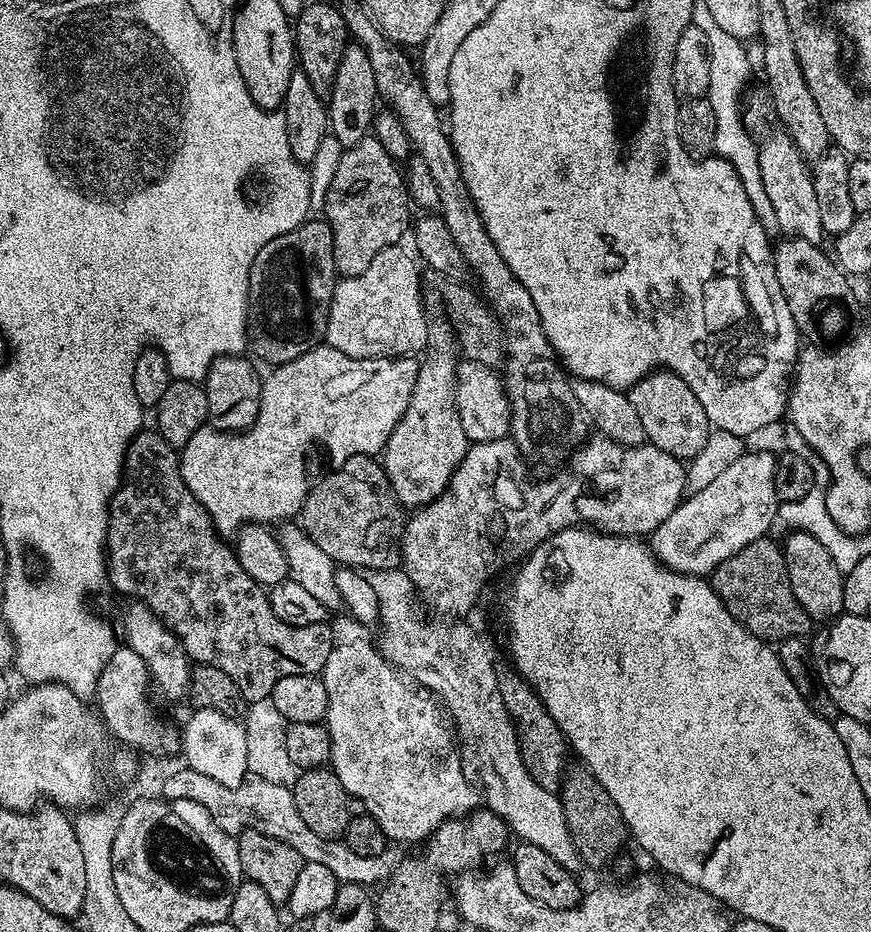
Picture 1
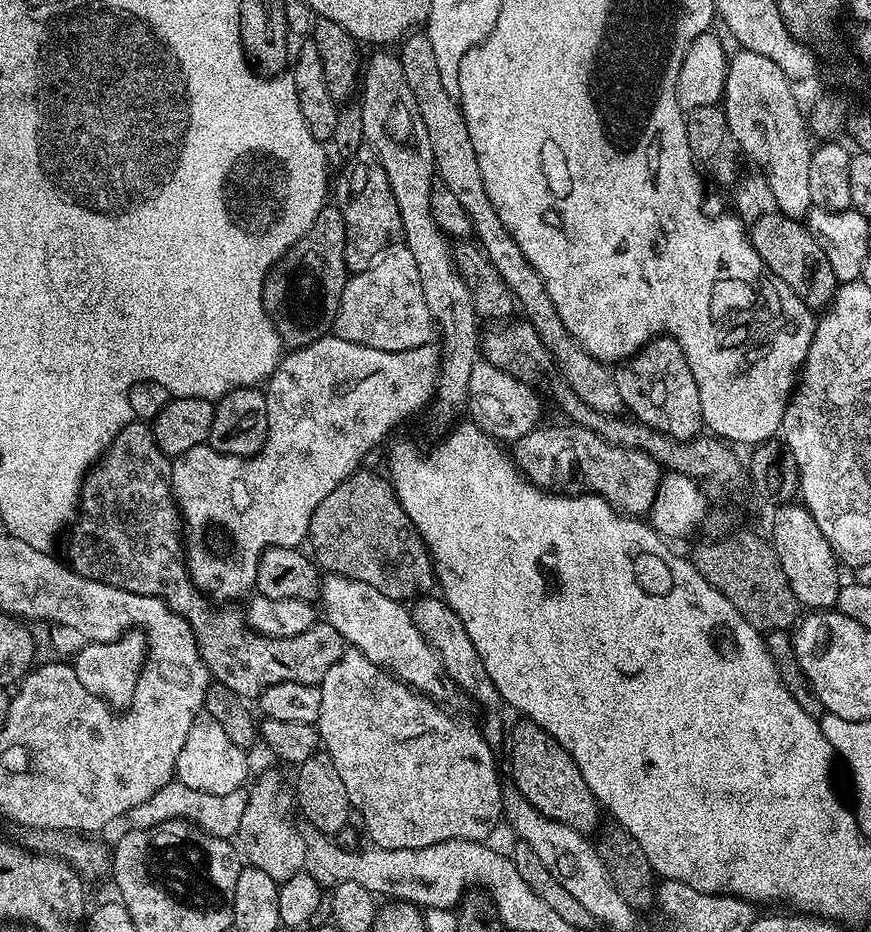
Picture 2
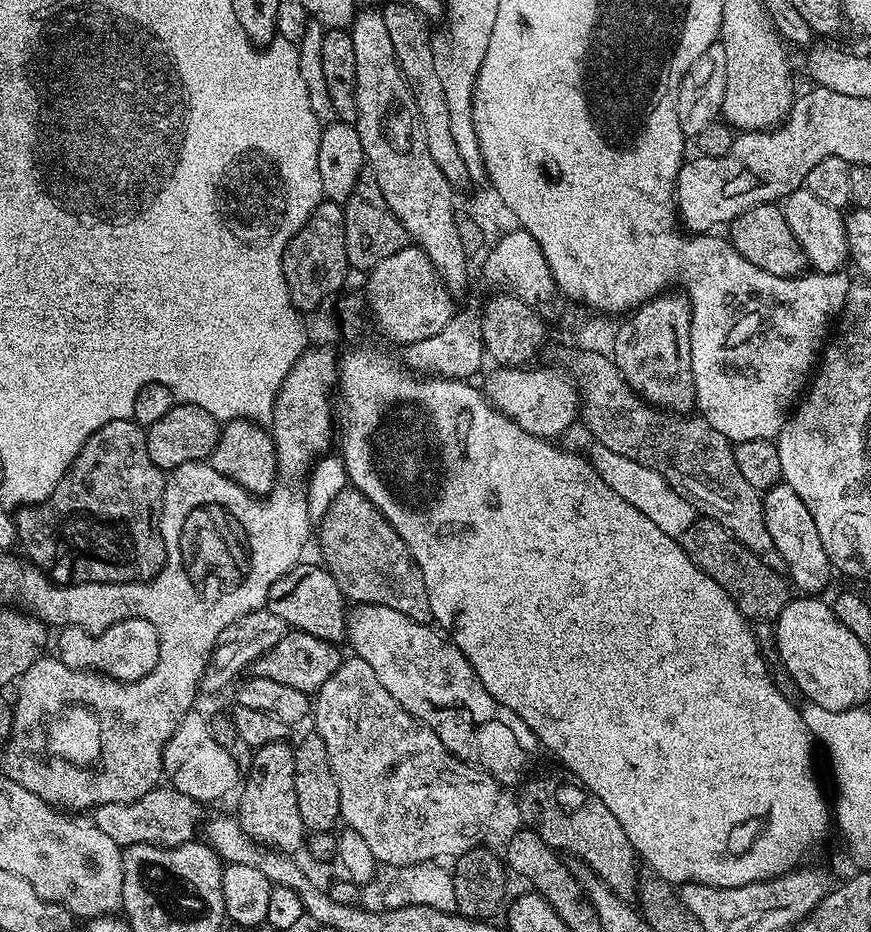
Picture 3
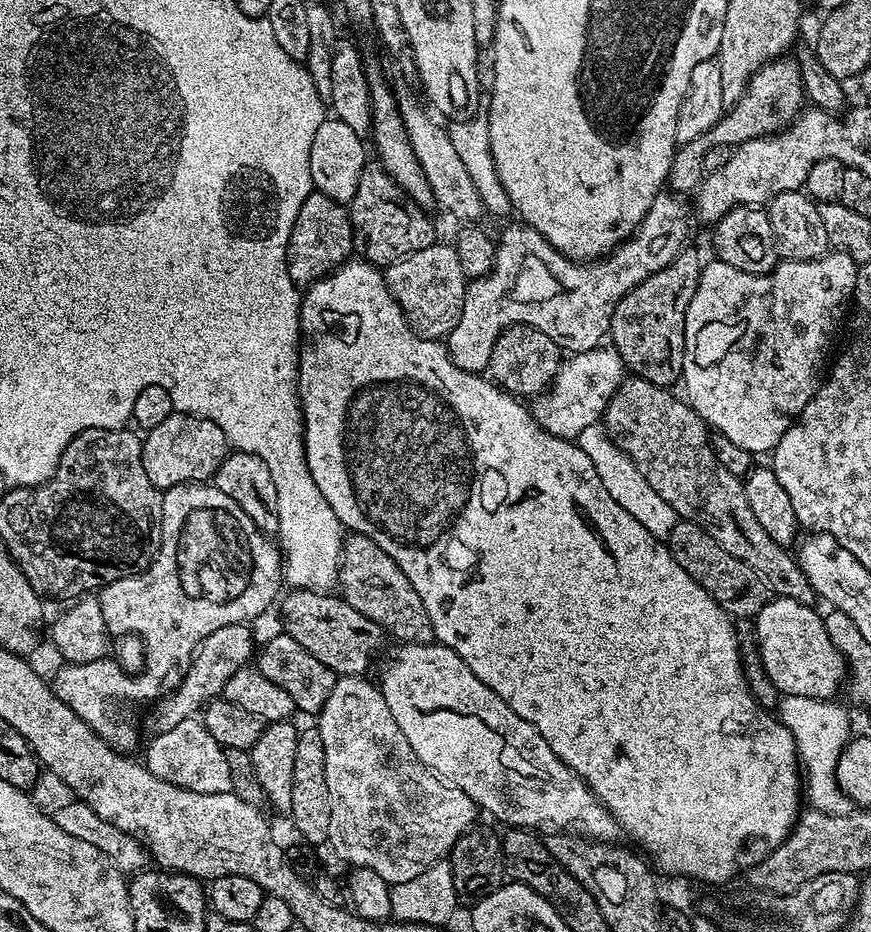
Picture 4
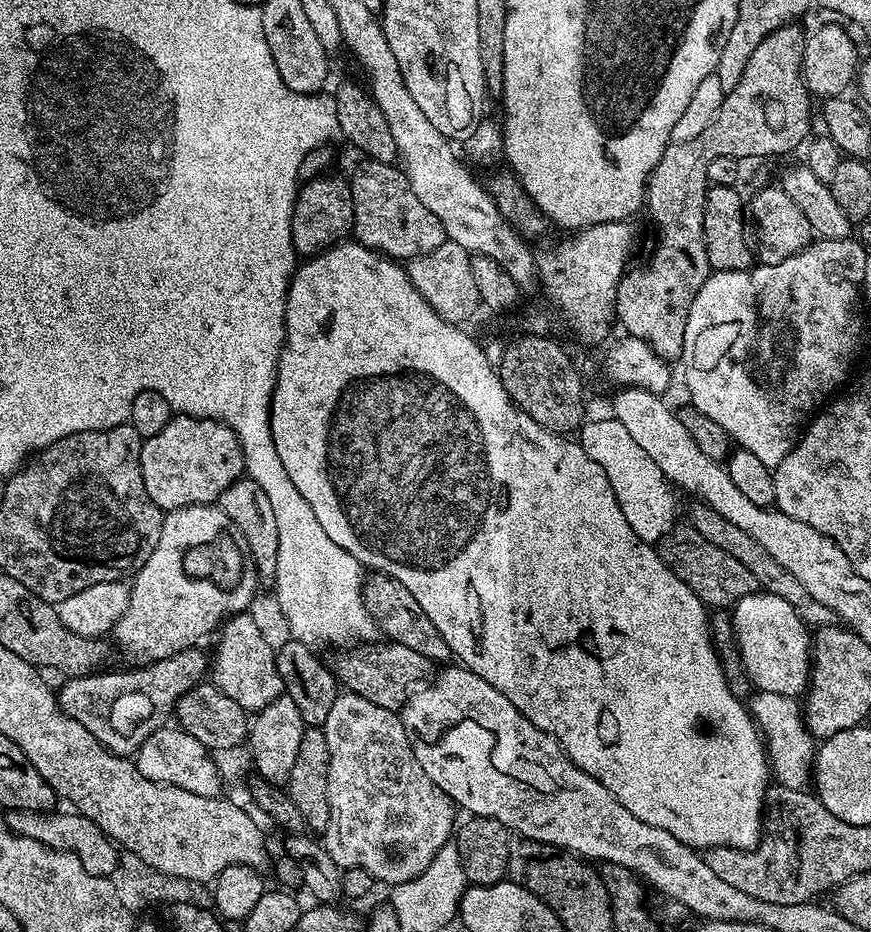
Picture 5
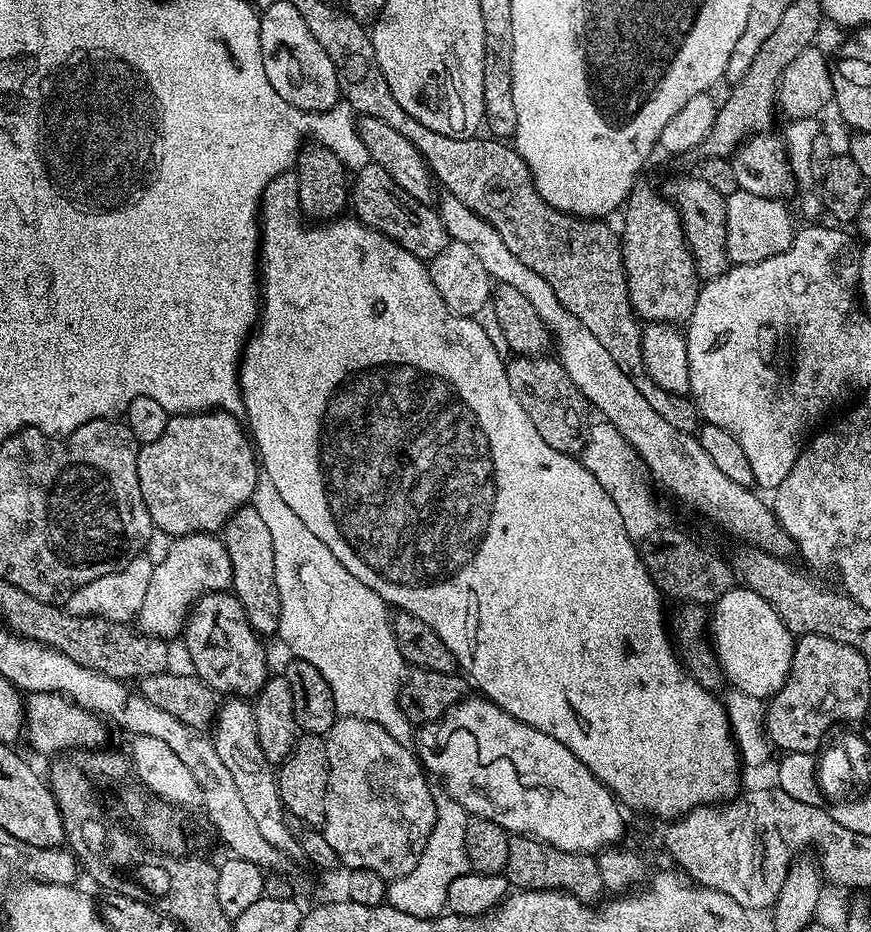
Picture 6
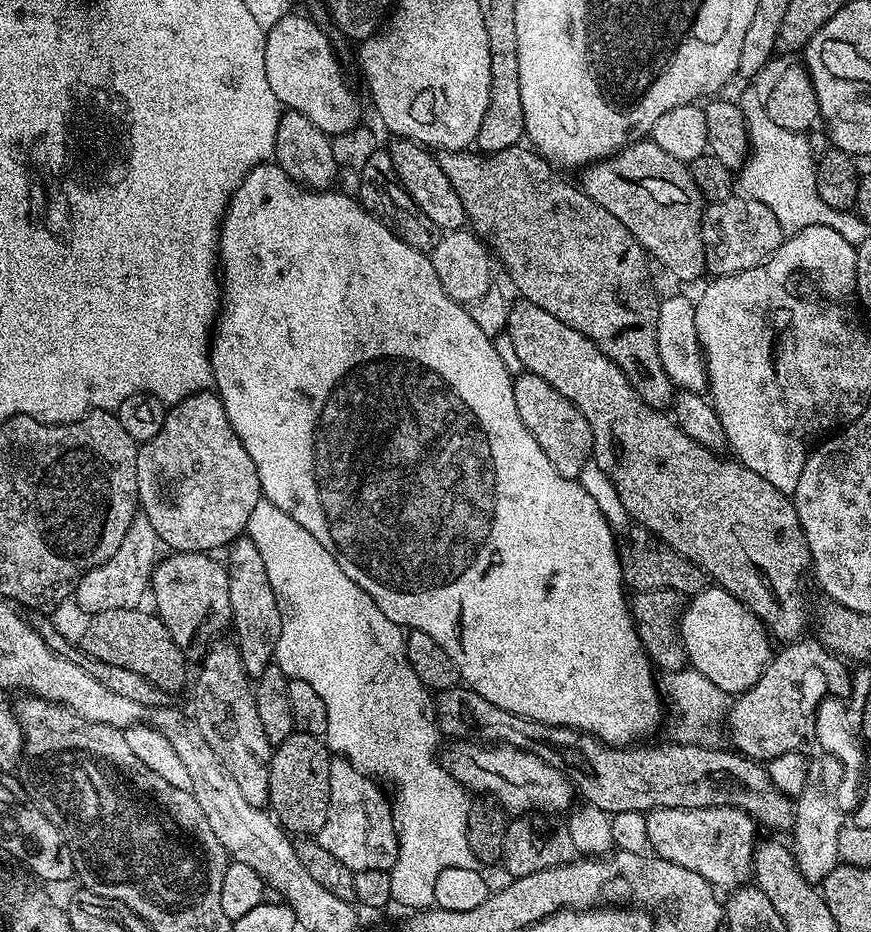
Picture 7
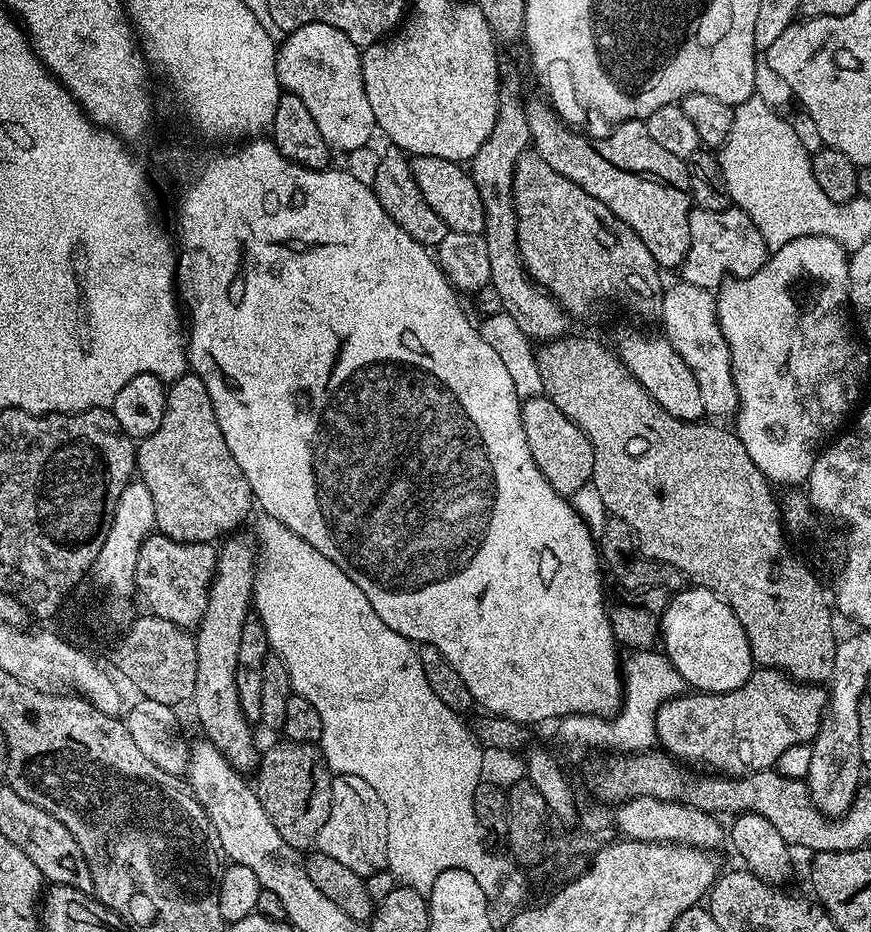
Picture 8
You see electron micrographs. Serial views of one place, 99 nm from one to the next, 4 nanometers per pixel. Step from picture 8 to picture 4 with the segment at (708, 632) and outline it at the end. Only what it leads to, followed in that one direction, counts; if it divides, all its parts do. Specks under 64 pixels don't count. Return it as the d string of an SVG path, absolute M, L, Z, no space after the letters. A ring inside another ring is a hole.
M781 596L769 599L765 608L754 617L760 664L769 682L784 696L830 700L845 683L844 654L826 632L824 617L816 610L813 605Z

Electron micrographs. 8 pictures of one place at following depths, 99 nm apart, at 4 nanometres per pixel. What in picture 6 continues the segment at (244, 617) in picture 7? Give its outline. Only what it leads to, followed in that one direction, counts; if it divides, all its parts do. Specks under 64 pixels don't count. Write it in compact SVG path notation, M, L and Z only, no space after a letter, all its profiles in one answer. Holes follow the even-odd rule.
M251 506L239 508L222 529L222 539L232 563L231 591L242 602L250 626L261 638L275 637L280 630L280 599L274 578L274 542L266 522Z

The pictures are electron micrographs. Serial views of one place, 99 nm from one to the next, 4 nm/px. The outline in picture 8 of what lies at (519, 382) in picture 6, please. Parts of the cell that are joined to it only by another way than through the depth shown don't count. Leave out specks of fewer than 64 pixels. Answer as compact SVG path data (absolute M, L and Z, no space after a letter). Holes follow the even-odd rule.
M541 394L525 399L520 404L520 417L522 418L522 430L526 430L526 442L530 446L530 454L542 470L546 482L554 486L559 496L571 498L582 490L592 479L594 470L594 450L590 438L577 424L570 422L554 402Z

